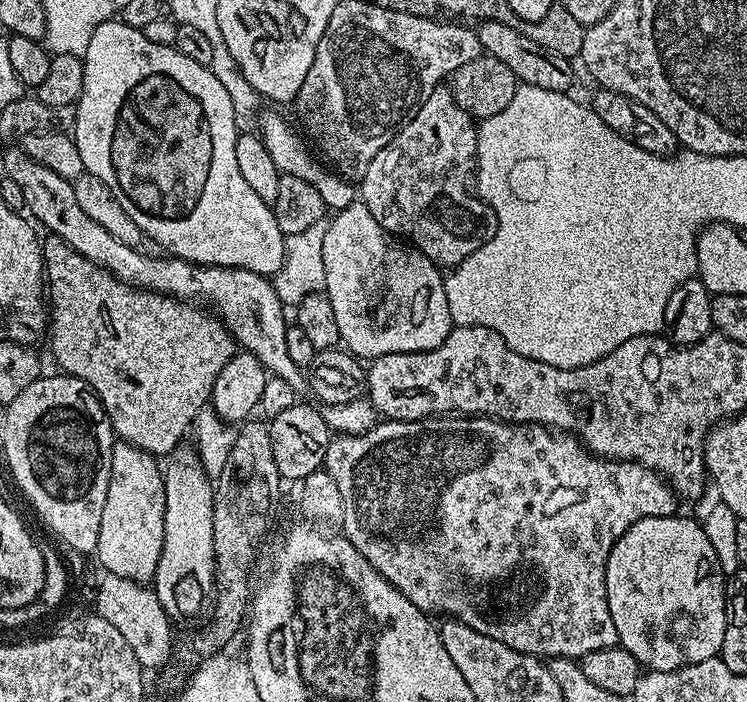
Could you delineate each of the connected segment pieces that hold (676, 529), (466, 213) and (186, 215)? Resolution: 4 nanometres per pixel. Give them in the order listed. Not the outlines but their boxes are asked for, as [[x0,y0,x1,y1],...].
[[606,514,728,672],[358,86,496,270],[74,18,285,277]]

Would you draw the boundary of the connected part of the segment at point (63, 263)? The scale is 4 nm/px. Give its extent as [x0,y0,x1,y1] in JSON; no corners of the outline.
[42,235,234,458]

